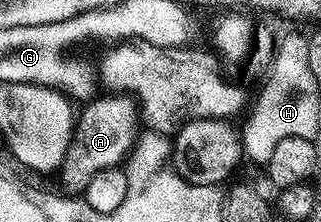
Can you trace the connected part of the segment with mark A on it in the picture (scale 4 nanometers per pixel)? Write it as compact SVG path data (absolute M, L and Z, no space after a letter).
M104 94L88 101L85 108L80 109L73 126L73 141L65 160L61 163L59 177L66 193L84 193L87 182L99 170L118 167L132 153L137 143L139 127L139 104L134 97L128 94Z

